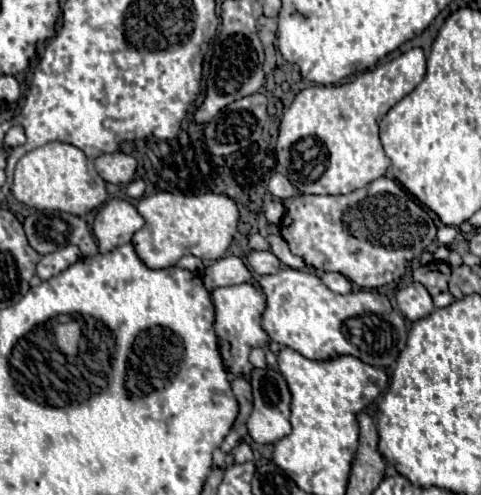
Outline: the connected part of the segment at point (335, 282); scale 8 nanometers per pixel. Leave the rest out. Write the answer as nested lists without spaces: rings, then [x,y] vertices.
[[[322,273],[322,281],[334,293],[340,293],[340,295],[348,295],[352,291],[352,283],[344,275],[340,275],[340,273]]]

